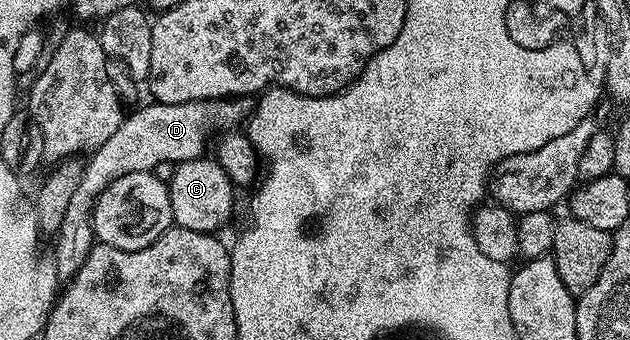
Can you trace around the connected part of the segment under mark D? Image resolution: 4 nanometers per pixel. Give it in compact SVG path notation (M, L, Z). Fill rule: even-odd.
M187 98L177 104L150 103L145 105L144 108L137 109L132 116L131 113L124 115L121 126L117 126L117 131L108 140L101 142L101 146L95 152L90 153L89 159L84 163L81 182L77 186L75 193L73 193L73 199L69 201L69 210L65 210L65 222L61 222L59 231L54 237L54 240L56 240L53 263L55 265L55 273L59 275L60 281L66 282L70 280L71 277L77 274L77 270L81 270L89 250L96 243L95 231L91 225L91 209L96 198L113 181L130 172L152 171L152 168L157 166L159 162L171 162L176 165L183 164L186 160L200 159L206 153L203 151L207 148L207 135L214 128L221 128L219 130L234 129L238 125L235 123L239 119L242 121L249 112L249 104L247 108L248 101L243 98Z

